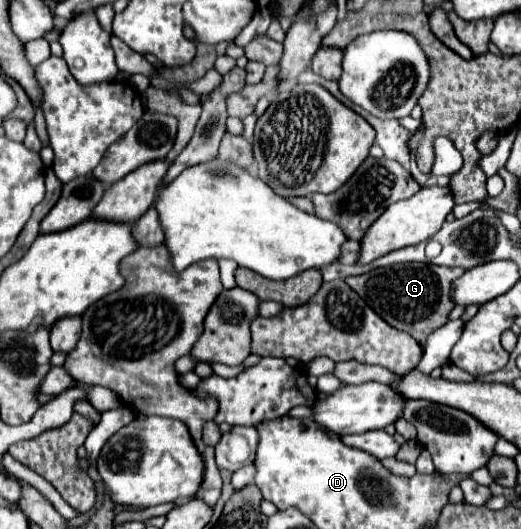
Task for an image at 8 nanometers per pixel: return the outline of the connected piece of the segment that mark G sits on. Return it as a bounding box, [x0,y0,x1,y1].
[344,263,464,347]

